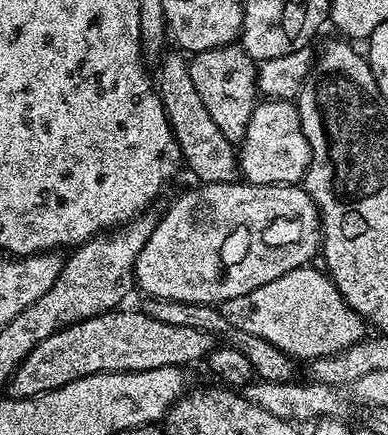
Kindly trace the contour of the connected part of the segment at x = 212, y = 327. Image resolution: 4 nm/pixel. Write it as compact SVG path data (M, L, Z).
M154 298L146 301L147 315L157 318L157 322L169 322L169 326L193 326L193 330L205 330L214 336L222 345L235 350L241 350L245 358L255 370L255 376L260 380L287 382L293 379L295 362L275 344L257 338L256 335L245 335L223 315L222 307L214 304L194 304L193 302L173 302L172 300L157 300Z

